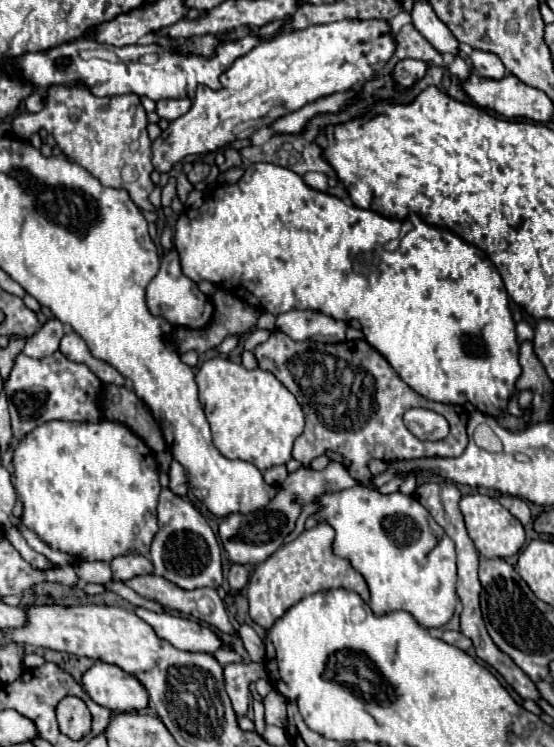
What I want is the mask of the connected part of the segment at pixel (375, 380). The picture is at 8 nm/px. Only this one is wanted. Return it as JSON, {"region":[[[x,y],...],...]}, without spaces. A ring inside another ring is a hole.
{"region":[[[274,330],[266,342],[254,348],[254,356],[260,368],[272,372],[302,406],[306,426],[294,442],[292,456],[304,468],[314,458],[336,452],[344,458],[348,472],[364,482],[372,476],[366,466],[372,458],[394,462],[428,456],[460,456],[468,444],[468,410],[464,406],[432,402],[416,394],[366,340],[346,340],[340,344],[294,342],[284,332]],[[416,406],[442,414],[450,422],[450,434],[440,442],[418,440],[402,422],[404,412]]]}

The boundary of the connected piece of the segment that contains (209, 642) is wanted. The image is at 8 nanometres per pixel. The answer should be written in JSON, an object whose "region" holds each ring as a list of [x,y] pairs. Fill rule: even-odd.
{"region":[[[136,608],[134,610],[138,618],[148,622],[158,638],[164,638],[178,650],[188,650],[188,652],[214,652],[220,648],[220,640],[216,634],[190,618],[182,618],[178,614],[170,612],[150,612],[146,608]]]}

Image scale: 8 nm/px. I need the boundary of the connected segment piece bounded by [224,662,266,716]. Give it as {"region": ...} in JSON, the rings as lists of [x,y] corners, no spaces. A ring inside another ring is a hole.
{"region":[[[232,662],[224,666],[224,682],[226,682],[226,692],[232,700],[232,706],[236,710],[236,716],[244,716],[248,710],[248,700],[250,700],[250,680],[258,680],[266,676],[264,664],[240,664]]]}

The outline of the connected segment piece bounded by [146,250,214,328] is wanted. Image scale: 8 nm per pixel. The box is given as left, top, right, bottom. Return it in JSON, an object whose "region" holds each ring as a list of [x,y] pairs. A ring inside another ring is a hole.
{"region":[[[174,250],[162,258],[158,274],[150,280],[146,288],[146,304],[154,316],[162,316],[172,326],[186,326],[186,328],[204,328],[210,322],[214,310],[210,298],[198,290],[196,282],[192,282],[182,274],[180,260]]]}

